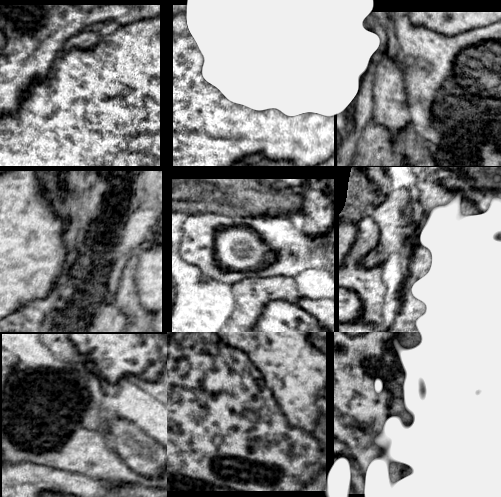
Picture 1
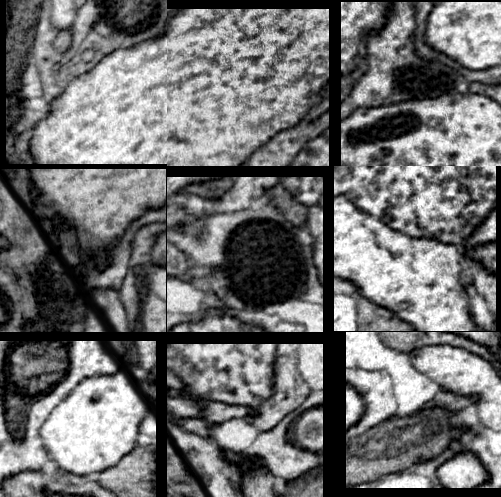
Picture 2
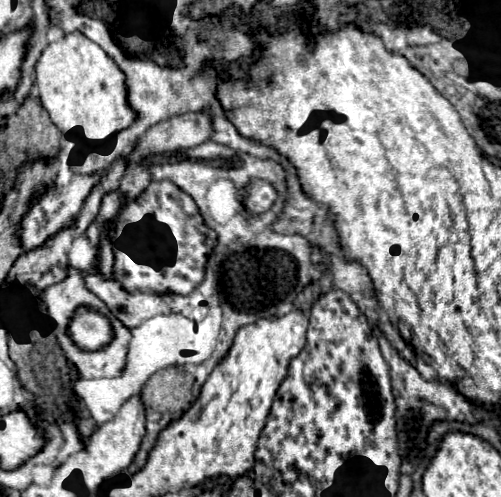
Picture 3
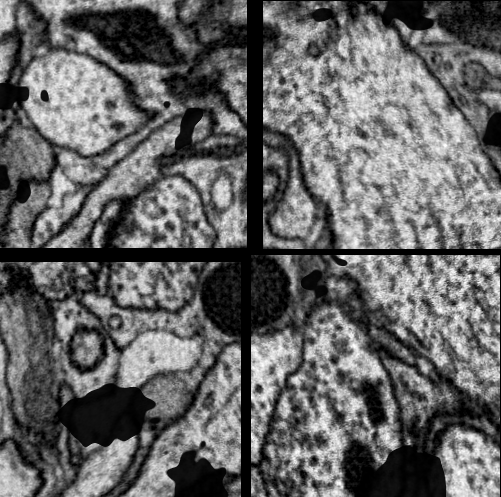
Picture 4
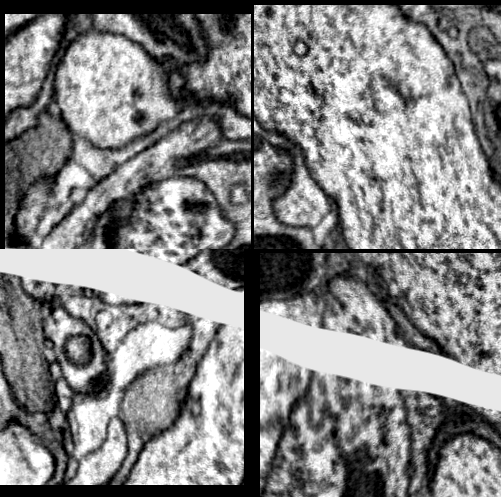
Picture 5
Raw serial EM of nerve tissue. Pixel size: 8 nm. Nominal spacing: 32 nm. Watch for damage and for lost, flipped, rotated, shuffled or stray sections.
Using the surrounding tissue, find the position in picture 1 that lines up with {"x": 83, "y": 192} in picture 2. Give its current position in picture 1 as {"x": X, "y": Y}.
{"x": 30, "y": 220}

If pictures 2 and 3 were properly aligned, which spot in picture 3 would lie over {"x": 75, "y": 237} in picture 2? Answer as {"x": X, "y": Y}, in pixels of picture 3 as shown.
{"x": 269, "y": 90}

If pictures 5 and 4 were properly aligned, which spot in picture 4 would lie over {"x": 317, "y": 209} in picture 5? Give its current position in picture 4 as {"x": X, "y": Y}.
{"x": 304, "y": 221}

